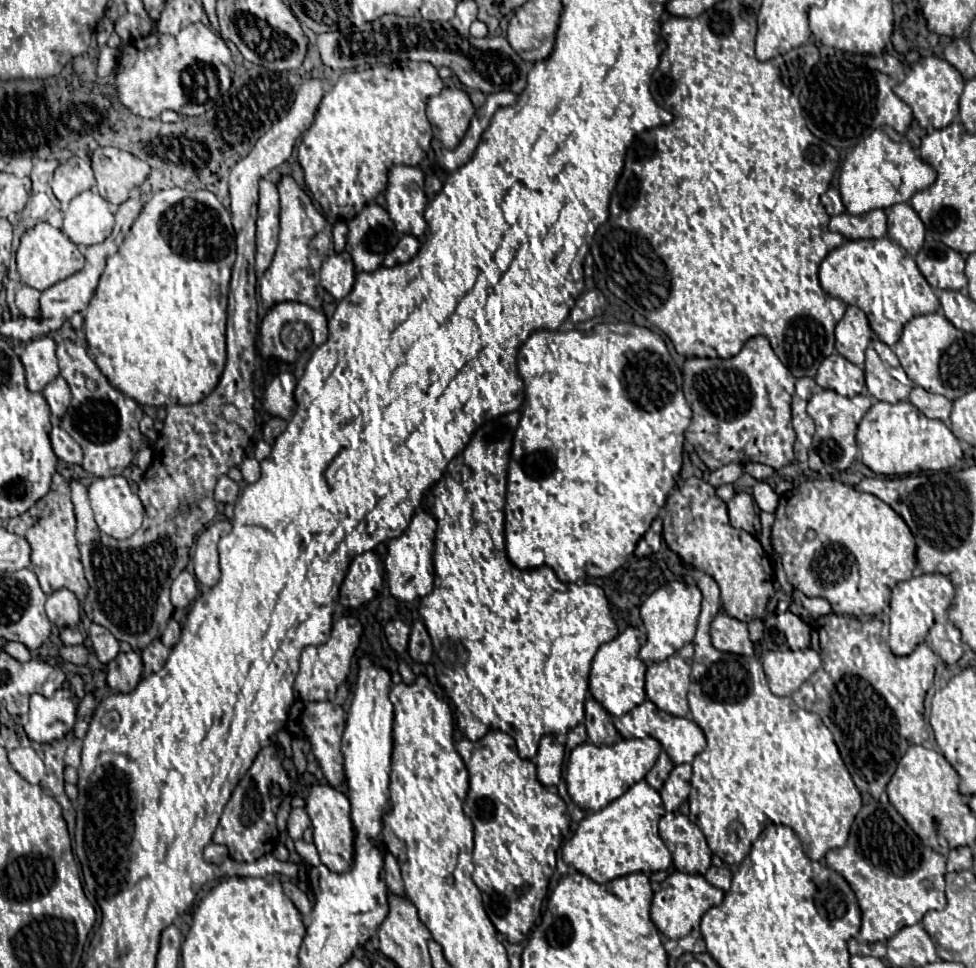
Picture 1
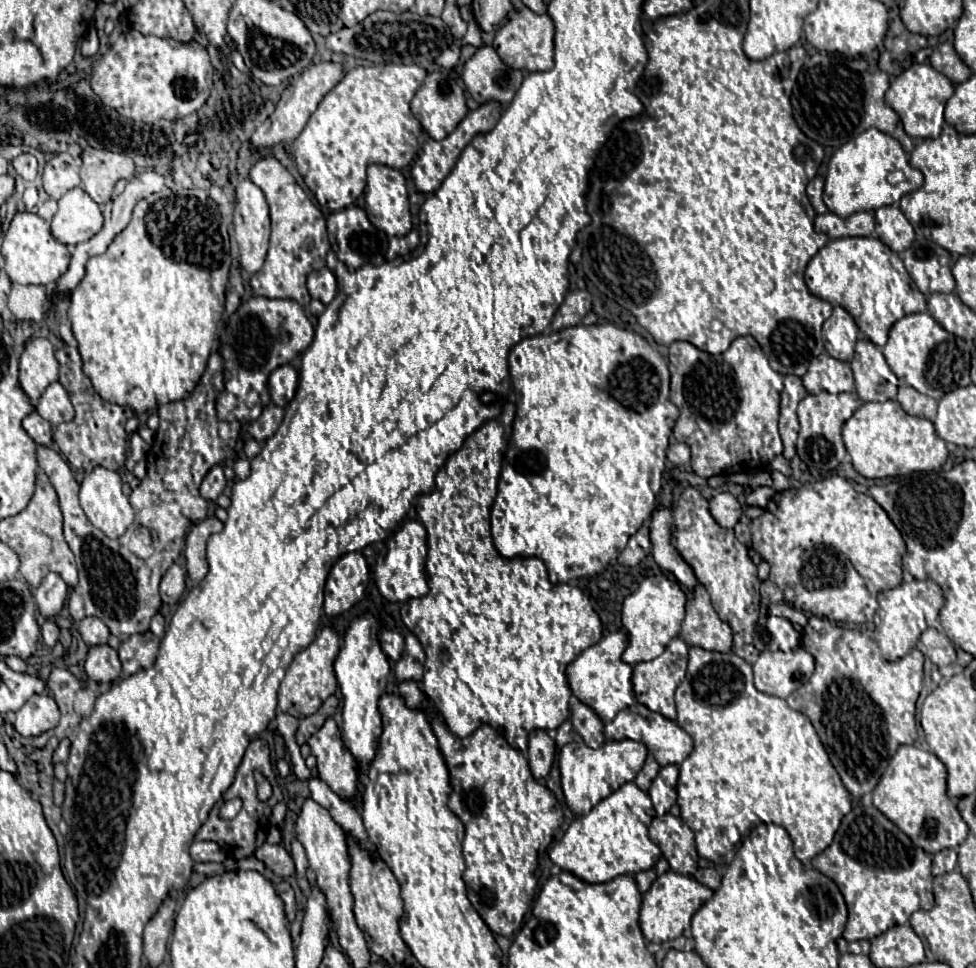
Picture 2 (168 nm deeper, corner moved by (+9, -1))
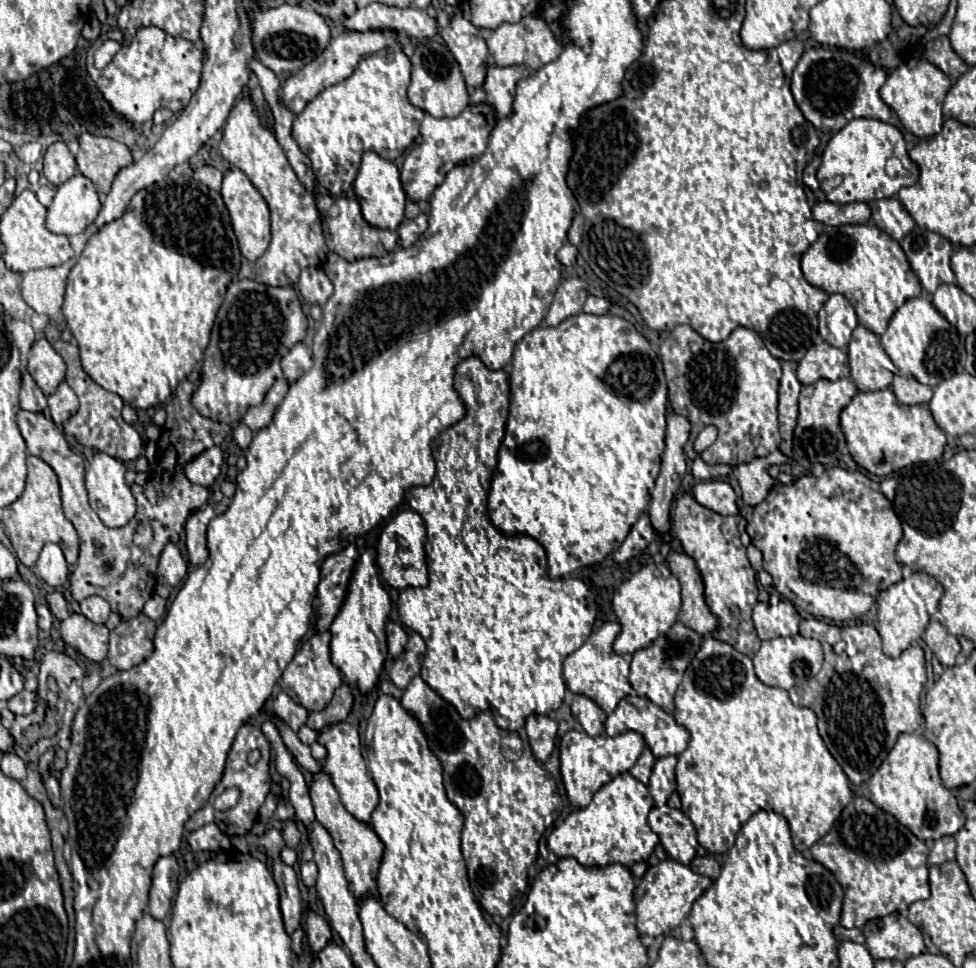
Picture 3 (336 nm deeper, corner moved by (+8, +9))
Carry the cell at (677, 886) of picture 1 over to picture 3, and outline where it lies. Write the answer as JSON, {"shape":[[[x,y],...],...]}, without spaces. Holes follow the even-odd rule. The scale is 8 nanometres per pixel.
{"shape":[[[668,858],[658,862],[656,866],[648,866],[640,884],[634,890],[636,902],[636,928],[640,934],[662,936],[674,930],[688,914],[694,900],[712,884],[710,878],[692,872],[688,866]]]}

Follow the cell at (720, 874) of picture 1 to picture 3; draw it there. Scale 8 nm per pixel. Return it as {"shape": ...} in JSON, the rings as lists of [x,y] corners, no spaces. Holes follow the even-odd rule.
{"shape":[[[696,856],[696,858],[690,862],[690,868],[692,868],[694,872],[702,874],[702,876],[708,876],[710,880],[716,880],[716,878],[718,878],[718,872],[720,872],[720,864],[718,864],[714,858],[710,858],[710,856],[704,856],[704,858]]]}

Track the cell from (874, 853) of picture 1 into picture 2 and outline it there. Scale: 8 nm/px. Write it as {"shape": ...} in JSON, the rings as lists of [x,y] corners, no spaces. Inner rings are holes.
{"shape":[[[857,806],[841,822],[835,840],[827,850],[813,858],[813,866],[829,876],[845,896],[849,908],[849,920],[843,932],[847,942],[873,940],[891,926],[903,925],[917,910],[931,910],[933,900],[933,874],[931,874],[931,856],[917,848],[907,834],[903,834],[889,818],[885,818],[875,806]]]}

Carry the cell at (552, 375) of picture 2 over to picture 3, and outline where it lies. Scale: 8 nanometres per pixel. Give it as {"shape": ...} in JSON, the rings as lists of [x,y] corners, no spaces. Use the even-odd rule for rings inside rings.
{"shape":[[[580,312],[576,316],[566,318],[556,328],[534,328],[526,334],[514,348],[512,356],[512,374],[510,374],[510,410],[506,420],[504,440],[498,450],[498,466],[490,484],[488,492],[488,516],[492,524],[502,530],[504,534],[528,534],[538,540],[548,556],[548,576],[562,578],[568,572],[578,568],[596,564],[612,554],[628,536],[630,528],[640,518],[642,510],[650,502],[648,488],[654,486],[654,480],[660,470],[660,456],[664,452],[664,430],[666,430],[666,402],[668,402],[668,388],[662,370],[662,362],[658,354],[652,350],[648,340],[624,318],[612,316],[594,316]]]}

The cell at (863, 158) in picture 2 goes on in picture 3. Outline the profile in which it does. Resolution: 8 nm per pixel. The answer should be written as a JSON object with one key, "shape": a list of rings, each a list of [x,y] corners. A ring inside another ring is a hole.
{"shape":[[[854,118],[838,130],[824,148],[816,178],[822,182],[834,176],[842,176],[844,180],[838,188],[828,192],[828,200],[838,204],[870,202],[890,198],[900,188],[916,184],[918,166],[908,158],[906,141],[896,126],[872,118]]]}

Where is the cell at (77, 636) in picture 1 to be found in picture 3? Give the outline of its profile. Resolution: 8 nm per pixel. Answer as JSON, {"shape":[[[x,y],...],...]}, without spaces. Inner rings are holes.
{"shape":[[[38,604],[36,612],[38,612],[38,626],[42,630],[50,630],[52,628],[52,612],[50,612],[50,608],[46,604]]]}

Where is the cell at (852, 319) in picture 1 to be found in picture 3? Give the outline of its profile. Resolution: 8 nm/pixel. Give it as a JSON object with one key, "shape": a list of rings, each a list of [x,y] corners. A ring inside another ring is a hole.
{"shape":[[[830,294],[822,312],[824,312],[824,318],[820,318],[822,338],[830,346],[846,348],[850,342],[852,330],[858,326],[858,318],[852,304],[842,294]]]}

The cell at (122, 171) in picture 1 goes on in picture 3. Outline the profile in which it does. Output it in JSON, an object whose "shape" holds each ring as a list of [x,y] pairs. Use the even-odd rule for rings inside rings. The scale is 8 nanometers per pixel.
{"shape":[[[82,134],[80,150],[84,154],[80,170],[96,184],[98,192],[108,192],[118,170],[132,164],[130,150],[122,142],[110,140],[106,136]]]}

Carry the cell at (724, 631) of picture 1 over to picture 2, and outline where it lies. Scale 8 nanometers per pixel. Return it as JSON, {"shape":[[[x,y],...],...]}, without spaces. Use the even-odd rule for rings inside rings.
{"shape":[[[697,586],[689,594],[681,638],[689,646],[699,646],[709,652],[731,652],[733,648],[733,630],[719,618],[703,586]]]}

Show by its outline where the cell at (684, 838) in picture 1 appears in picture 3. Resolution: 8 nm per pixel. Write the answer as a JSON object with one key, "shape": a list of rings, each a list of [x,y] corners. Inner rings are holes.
{"shape":[[[654,806],[648,816],[648,824],[658,834],[660,842],[670,858],[674,858],[682,864],[692,862],[692,858],[696,856],[698,840],[696,840],[694,824],[690,822],[688,816],[684,816],[676,808]]]}

